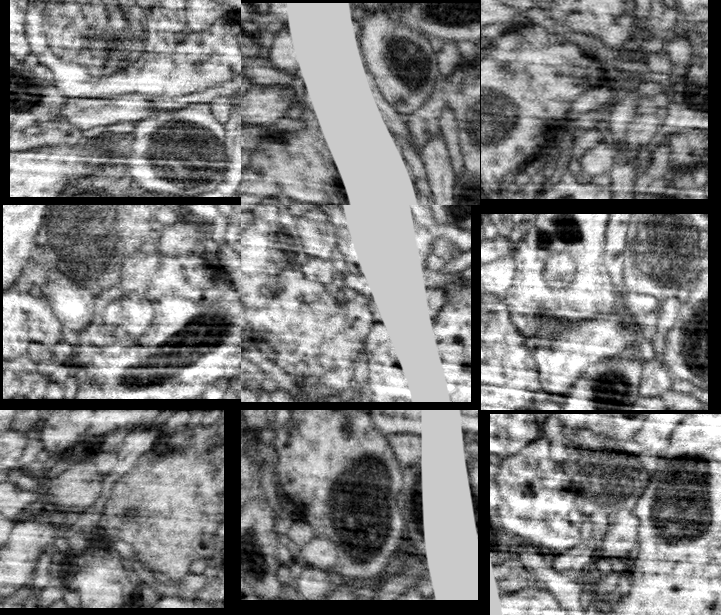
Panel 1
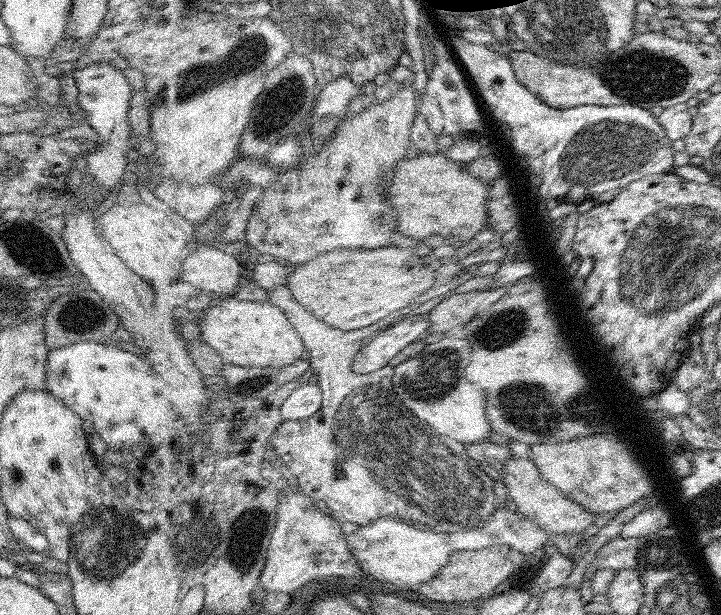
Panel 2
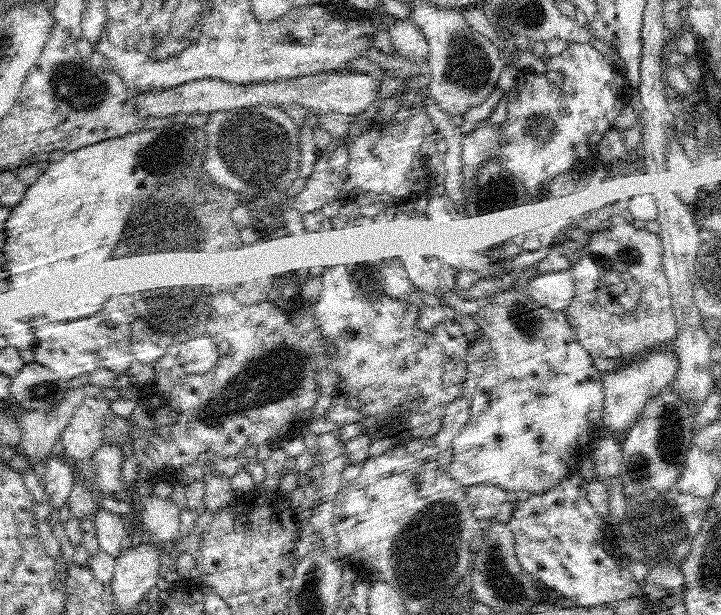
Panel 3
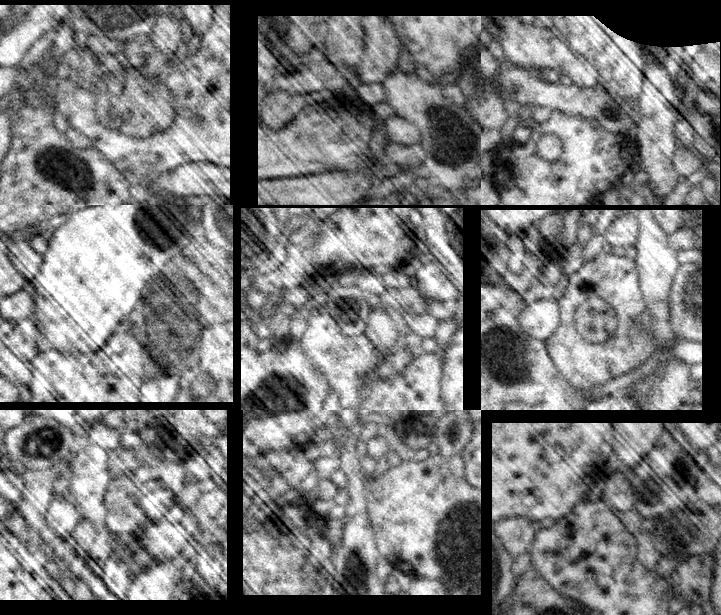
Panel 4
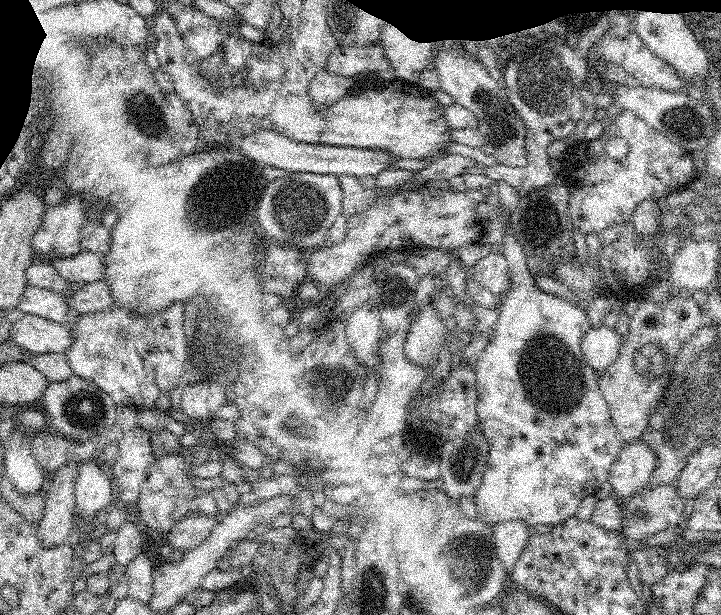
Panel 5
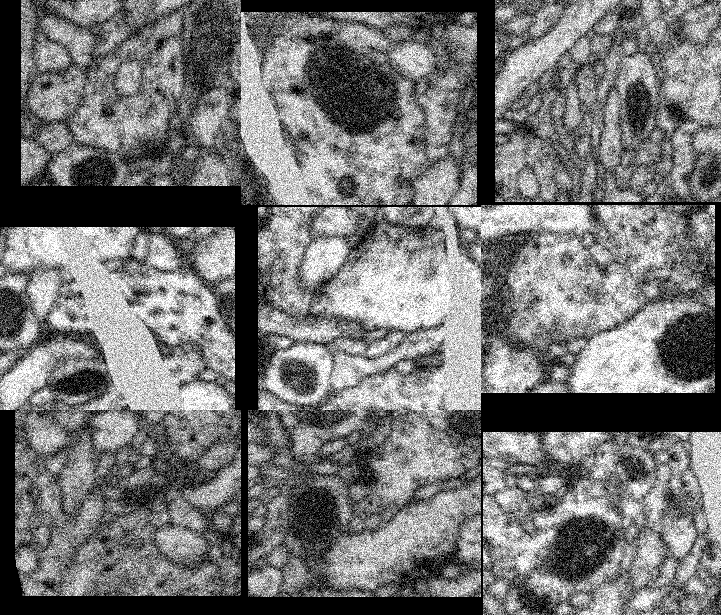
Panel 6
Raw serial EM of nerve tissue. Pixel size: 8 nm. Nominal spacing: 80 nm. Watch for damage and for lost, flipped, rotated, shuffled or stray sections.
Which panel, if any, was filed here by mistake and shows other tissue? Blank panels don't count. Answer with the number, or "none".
2

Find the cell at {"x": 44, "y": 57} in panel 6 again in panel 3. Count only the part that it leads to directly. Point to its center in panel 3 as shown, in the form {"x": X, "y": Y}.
{"x": 17, "y": 331}

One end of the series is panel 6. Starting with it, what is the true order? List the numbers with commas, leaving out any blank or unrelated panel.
6, 5, 4, 3, 1

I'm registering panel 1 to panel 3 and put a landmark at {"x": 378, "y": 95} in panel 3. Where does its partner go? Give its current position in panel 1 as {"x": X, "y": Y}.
{"x": 278, "y": 109}

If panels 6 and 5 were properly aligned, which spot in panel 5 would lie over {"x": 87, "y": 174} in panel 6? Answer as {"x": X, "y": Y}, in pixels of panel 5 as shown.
{"x": 76, "y": 408}

